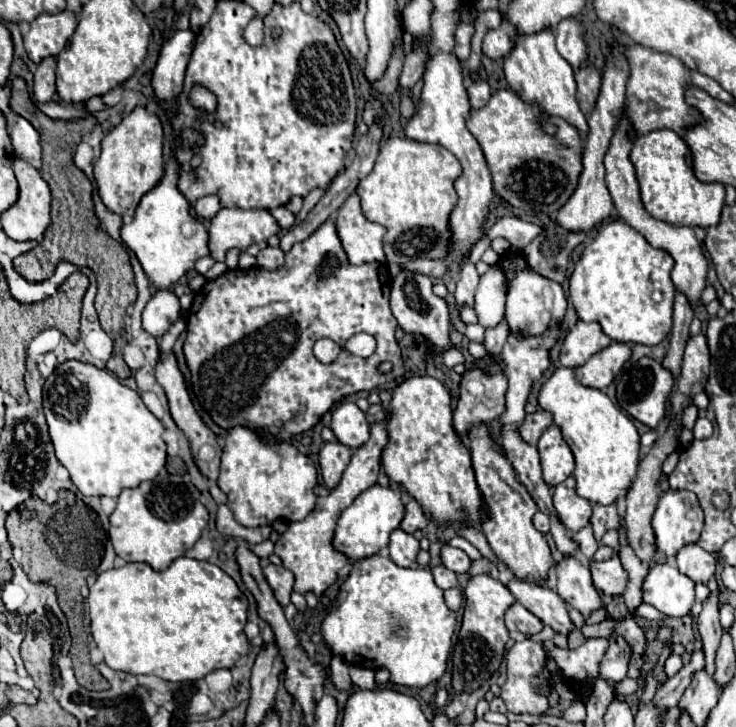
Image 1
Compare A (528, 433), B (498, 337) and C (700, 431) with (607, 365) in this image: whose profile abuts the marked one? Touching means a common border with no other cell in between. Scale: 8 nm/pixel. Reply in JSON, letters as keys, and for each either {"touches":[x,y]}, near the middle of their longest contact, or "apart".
{"A":"apart","B":"apart","C":"apart"}

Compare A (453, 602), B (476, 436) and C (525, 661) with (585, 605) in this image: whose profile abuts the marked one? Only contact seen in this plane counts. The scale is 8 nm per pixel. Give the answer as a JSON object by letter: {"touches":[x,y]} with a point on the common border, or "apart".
{"A":"apart","B":{"touches":[554,566]},"C":"apart"}

